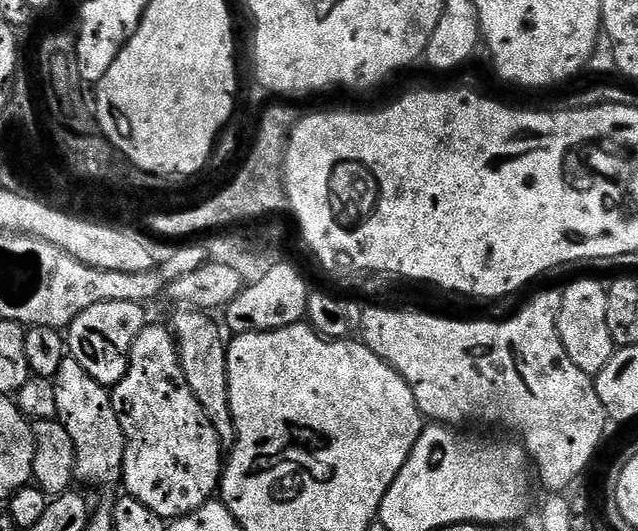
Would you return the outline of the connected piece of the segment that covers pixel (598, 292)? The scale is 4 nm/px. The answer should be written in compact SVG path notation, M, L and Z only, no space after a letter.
M577 279L562 293L557 313L557 332L563 341L563 349L567 349L571 361L575 361L583 373L596 377L605 368L607 361L611 361L615 348L611 329L607 329L607 287L604 282L601 284L593 279Z

